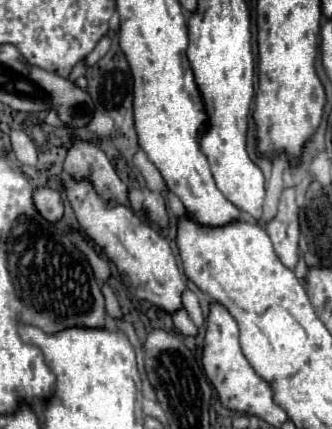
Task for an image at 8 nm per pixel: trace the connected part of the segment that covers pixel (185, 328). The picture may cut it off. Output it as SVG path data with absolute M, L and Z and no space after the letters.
M185 309L173 311L173 313L171 313L171 319L173 319L175 327L177 327L183 335L197 335L197 327L193 325L193 321L189 319L189 315L187 315Z

